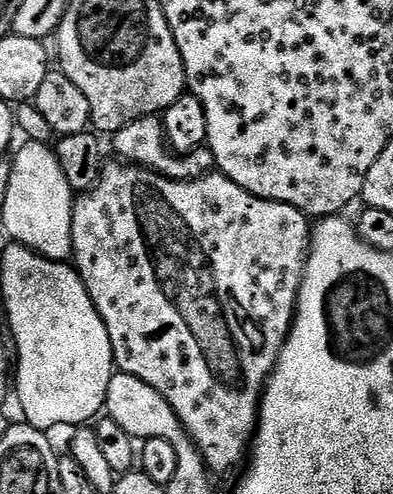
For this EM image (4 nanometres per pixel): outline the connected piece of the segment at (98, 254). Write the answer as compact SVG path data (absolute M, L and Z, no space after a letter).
M111 160L104 165L103 175L96 186L76 197L71 237L73 265L78 270L101 320L105 320L118 373L137 376L137 380L145 380L149 388L157 388L157 392L161 392L161 396L170 404L177 420L183 425L183 431L194 442L202 465L212 475L231 474L239 465L240 469L248 457L259 425L259 403L267 380L275 371L283 345L287 343L291 324L295 321L295 305L299 303L299 289L307 267L312 229L307 215L297 208L253 196L218 172L206 174L192 182L175 182L172 178L163 178L142 166Z

